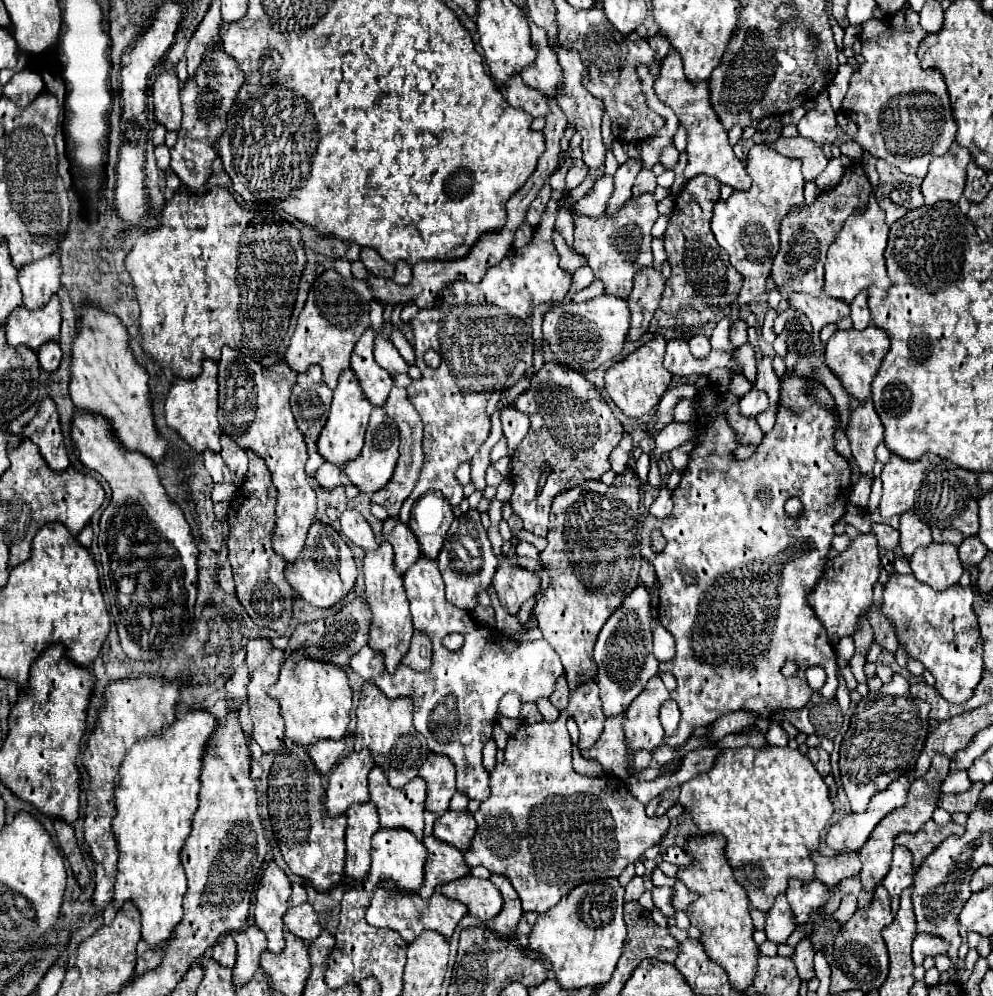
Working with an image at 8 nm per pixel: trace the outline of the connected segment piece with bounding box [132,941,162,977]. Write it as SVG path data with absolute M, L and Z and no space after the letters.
M140 941L138 947L136 947L136 959L138 959L136 961L136 971L134 971L132 977L142 975L142 973L146 973L150 969L156 969L160 965L160 961L162 961L162 949L160 951L150 951L150 949L146 949L146 943Z

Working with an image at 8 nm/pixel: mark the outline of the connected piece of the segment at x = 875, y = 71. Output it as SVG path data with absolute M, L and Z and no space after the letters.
M910 5L884 21L866 21L860 35L866 63L852 75L842 101L842 113L858 125L854 141L870 155L920 179L926 177L932 157L950 149L956 133L942 75L934 69L924 71L916 57L918 41L926 35L928 33L918 23L918 13L914 13Z

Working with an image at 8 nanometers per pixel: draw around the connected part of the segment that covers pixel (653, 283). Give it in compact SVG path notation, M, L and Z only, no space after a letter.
M644 269L642 273L638 273L634 291L628 299L632 313L632 323L628 333L630 341L638 341L648 331L648 325L652 321L654 311L658 309L662 293L664 293L662 273L658 273L656 269Z

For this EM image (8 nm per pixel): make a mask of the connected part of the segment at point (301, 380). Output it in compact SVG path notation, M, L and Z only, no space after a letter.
M312 365L308 367L308 371L298 375L290 397L290 407L308 447L308 461L306 461L308 477L312 477L316 469L324 463L324 459L316 451L316 441L318 433L326 423L330 403L332 403L332 391L328 389L328 385L324 385L322 371L318 365Z

